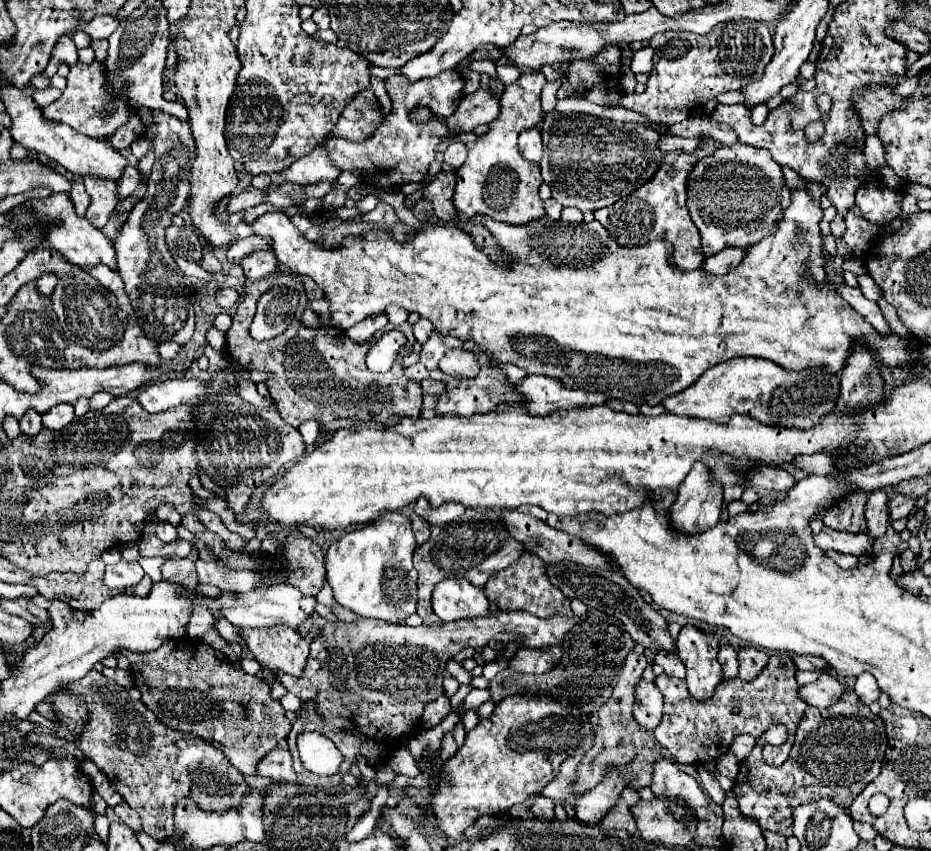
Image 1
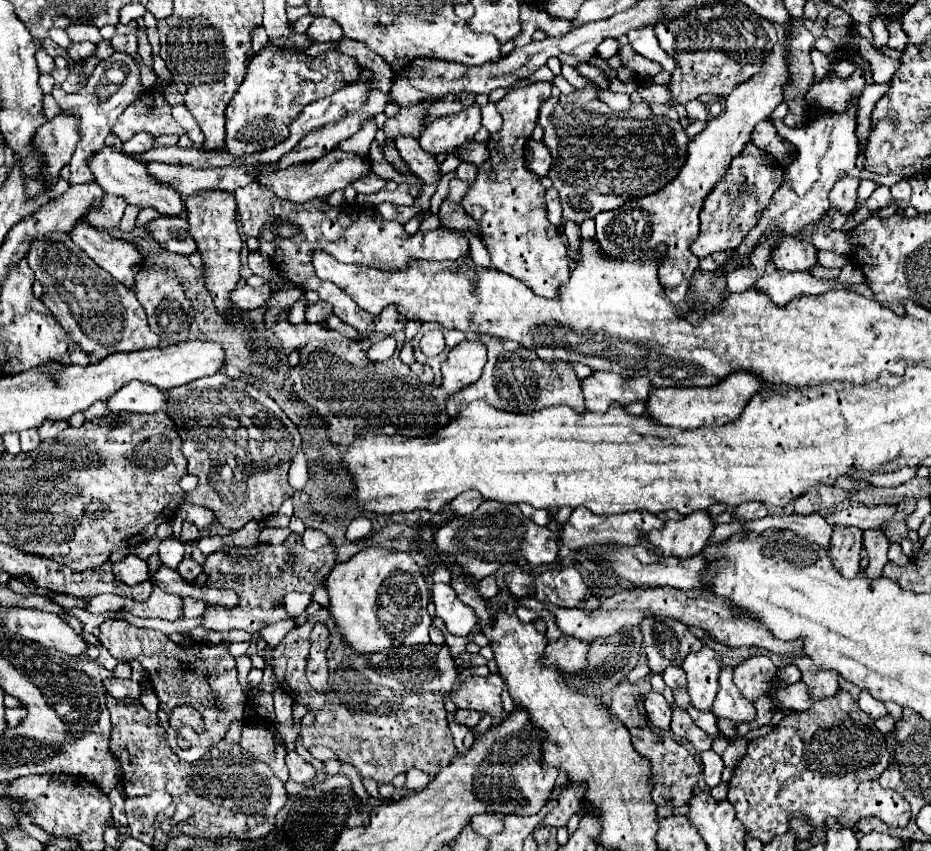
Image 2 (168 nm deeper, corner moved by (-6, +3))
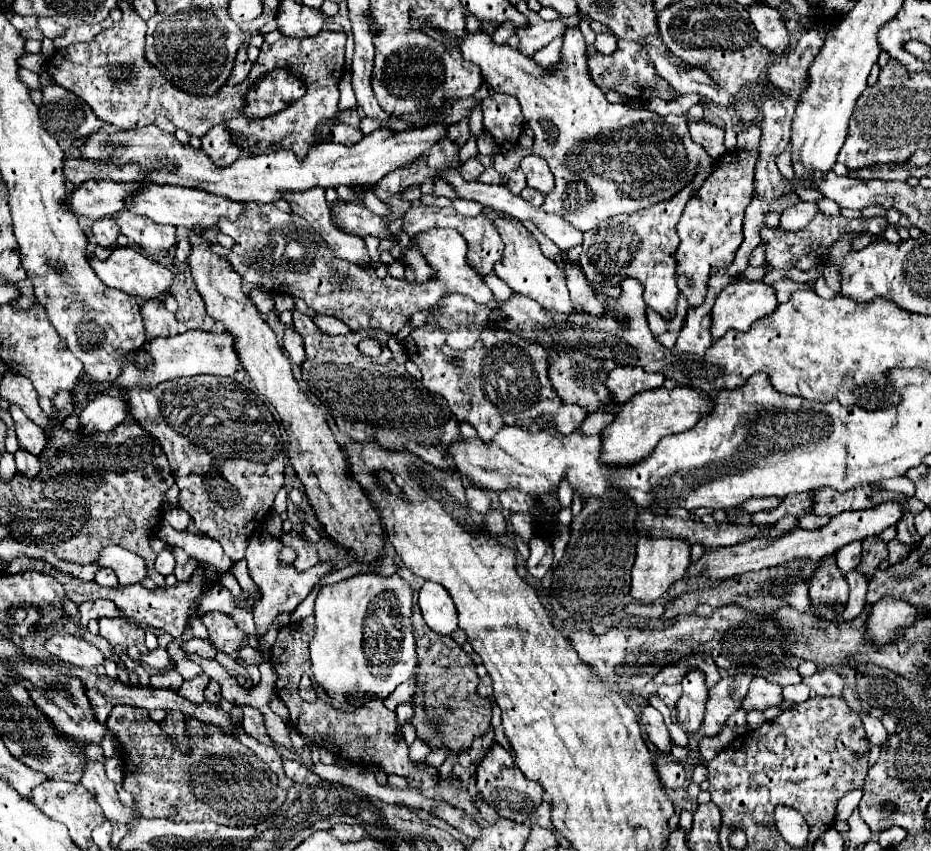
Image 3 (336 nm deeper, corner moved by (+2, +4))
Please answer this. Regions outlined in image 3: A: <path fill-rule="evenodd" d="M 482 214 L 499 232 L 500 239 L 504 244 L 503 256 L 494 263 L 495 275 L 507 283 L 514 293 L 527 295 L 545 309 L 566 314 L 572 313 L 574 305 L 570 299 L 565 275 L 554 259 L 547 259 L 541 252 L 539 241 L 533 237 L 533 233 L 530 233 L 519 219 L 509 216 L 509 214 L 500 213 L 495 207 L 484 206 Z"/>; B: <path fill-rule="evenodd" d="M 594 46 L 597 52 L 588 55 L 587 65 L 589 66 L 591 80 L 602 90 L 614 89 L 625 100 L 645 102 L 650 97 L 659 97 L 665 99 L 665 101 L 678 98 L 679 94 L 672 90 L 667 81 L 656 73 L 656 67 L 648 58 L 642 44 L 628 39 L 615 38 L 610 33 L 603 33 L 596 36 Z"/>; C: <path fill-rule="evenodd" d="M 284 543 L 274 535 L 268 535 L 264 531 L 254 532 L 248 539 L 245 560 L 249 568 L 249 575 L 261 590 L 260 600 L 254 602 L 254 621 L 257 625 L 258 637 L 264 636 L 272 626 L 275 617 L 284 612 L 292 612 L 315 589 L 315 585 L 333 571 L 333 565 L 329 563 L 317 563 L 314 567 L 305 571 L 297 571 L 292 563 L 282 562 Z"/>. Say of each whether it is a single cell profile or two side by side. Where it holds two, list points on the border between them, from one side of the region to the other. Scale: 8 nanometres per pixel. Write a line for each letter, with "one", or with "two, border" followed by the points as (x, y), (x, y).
A: one
B: two, border (618, 39), (614, 50), (609, 54), (597, 52)
C: one

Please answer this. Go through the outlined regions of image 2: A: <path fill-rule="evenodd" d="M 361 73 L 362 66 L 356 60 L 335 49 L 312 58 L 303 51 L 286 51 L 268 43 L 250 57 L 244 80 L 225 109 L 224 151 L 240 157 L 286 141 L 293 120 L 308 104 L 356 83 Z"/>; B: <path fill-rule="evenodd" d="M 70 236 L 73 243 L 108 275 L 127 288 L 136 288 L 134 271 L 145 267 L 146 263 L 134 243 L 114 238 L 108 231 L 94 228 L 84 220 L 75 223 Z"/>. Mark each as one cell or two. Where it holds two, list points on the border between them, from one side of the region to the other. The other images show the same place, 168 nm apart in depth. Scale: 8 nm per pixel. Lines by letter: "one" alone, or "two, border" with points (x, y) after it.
A: one
B: one

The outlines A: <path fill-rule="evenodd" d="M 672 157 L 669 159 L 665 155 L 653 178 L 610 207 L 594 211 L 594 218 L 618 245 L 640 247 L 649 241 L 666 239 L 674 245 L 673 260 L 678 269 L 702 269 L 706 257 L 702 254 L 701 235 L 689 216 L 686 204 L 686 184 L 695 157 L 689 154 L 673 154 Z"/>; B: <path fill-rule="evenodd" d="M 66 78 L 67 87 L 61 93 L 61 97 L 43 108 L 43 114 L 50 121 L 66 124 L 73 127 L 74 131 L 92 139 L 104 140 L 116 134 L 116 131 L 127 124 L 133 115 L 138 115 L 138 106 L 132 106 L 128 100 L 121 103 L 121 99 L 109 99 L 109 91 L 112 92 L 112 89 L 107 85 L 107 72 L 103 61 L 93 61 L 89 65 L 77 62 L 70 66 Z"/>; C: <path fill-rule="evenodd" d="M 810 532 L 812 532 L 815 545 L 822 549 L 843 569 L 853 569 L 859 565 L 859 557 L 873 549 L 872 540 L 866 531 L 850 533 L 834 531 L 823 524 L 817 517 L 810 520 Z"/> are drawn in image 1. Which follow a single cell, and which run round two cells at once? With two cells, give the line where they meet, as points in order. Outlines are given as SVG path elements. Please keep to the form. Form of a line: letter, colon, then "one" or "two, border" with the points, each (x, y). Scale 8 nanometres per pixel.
A: one
B: one
C: two, border (826, 552), (829, 549), (834, 549), (855, 554), (858, 557)

